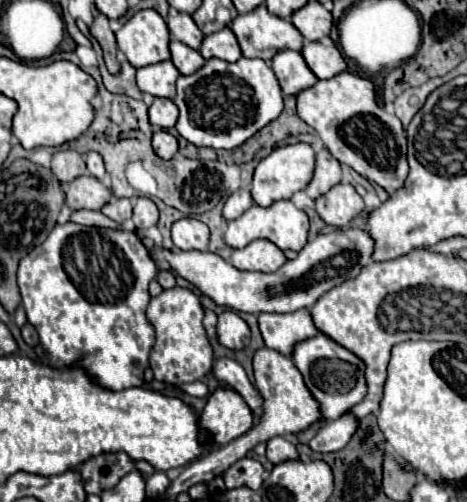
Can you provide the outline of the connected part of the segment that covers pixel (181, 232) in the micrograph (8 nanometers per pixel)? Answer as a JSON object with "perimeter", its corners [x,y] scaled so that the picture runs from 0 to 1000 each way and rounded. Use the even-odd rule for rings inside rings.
{"perimeter":[[[390,434],[368,446],[368,482],[385,498],[445,498],[450,458],[415,434]]]}

